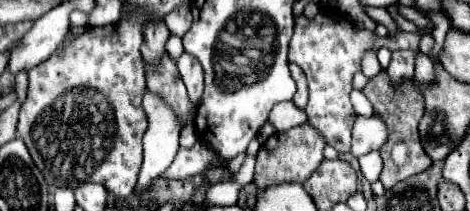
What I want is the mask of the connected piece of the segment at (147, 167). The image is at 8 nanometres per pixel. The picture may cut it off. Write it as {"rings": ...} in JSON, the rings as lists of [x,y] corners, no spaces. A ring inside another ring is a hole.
{"rings":[[[145,90],[143,106],[145,106],[145,112],[149,116],[149,128],[147,128],[147,132],[143,136],[143,148],[145,148],[143,154],[145,154],[145,160],[143,160],[141,174],[139,174],[137,188],[135,188],[137,194],[143,194],[143,192],[151,190],[151,184],[169,168],[180,148],[178,135],[175,135],[180,132],[179,119],[173,109],[161,97],[153,94],[153,92],[149,92],[149,90]]]}

